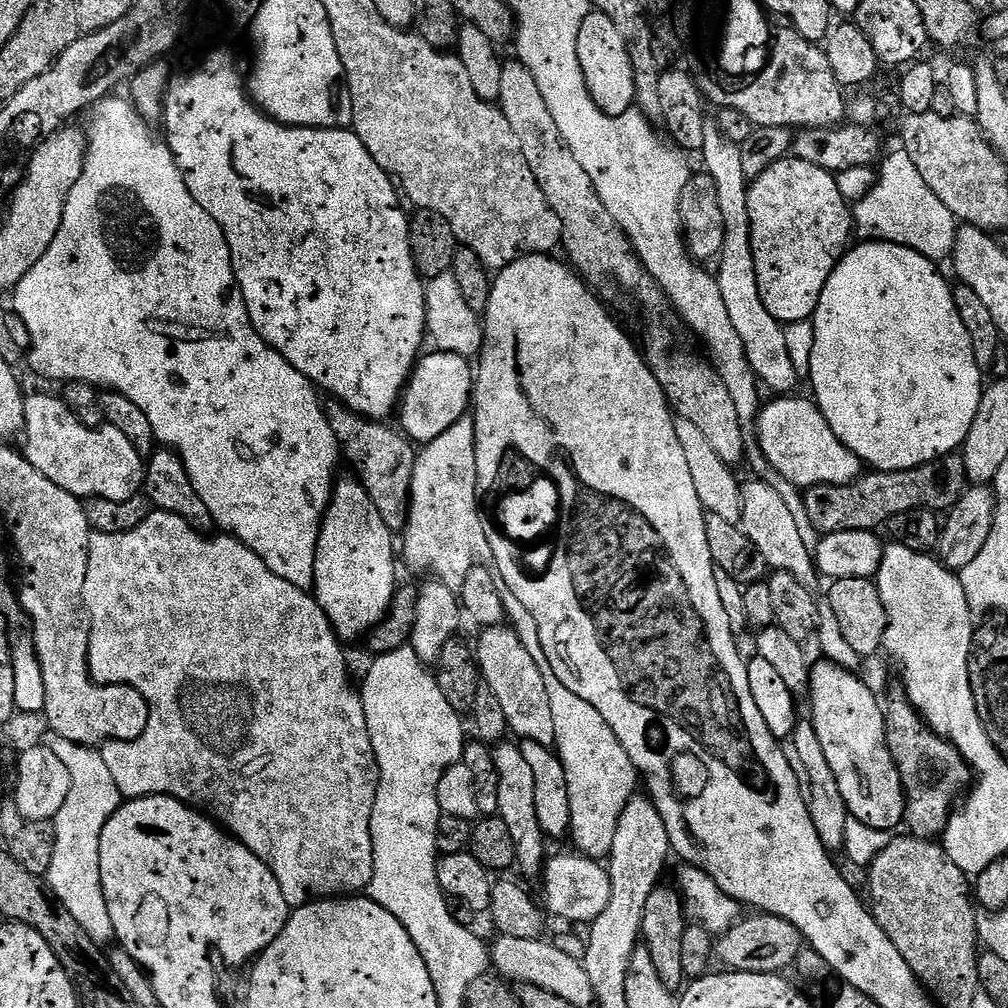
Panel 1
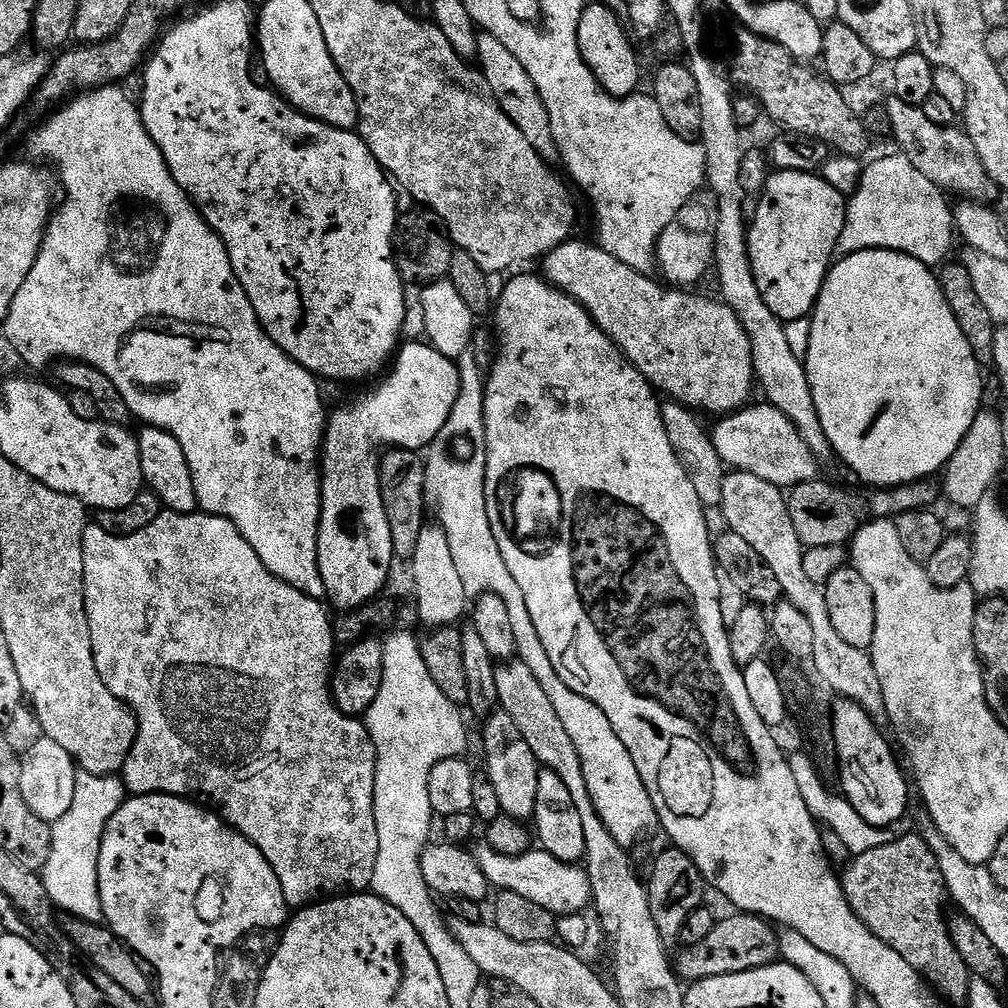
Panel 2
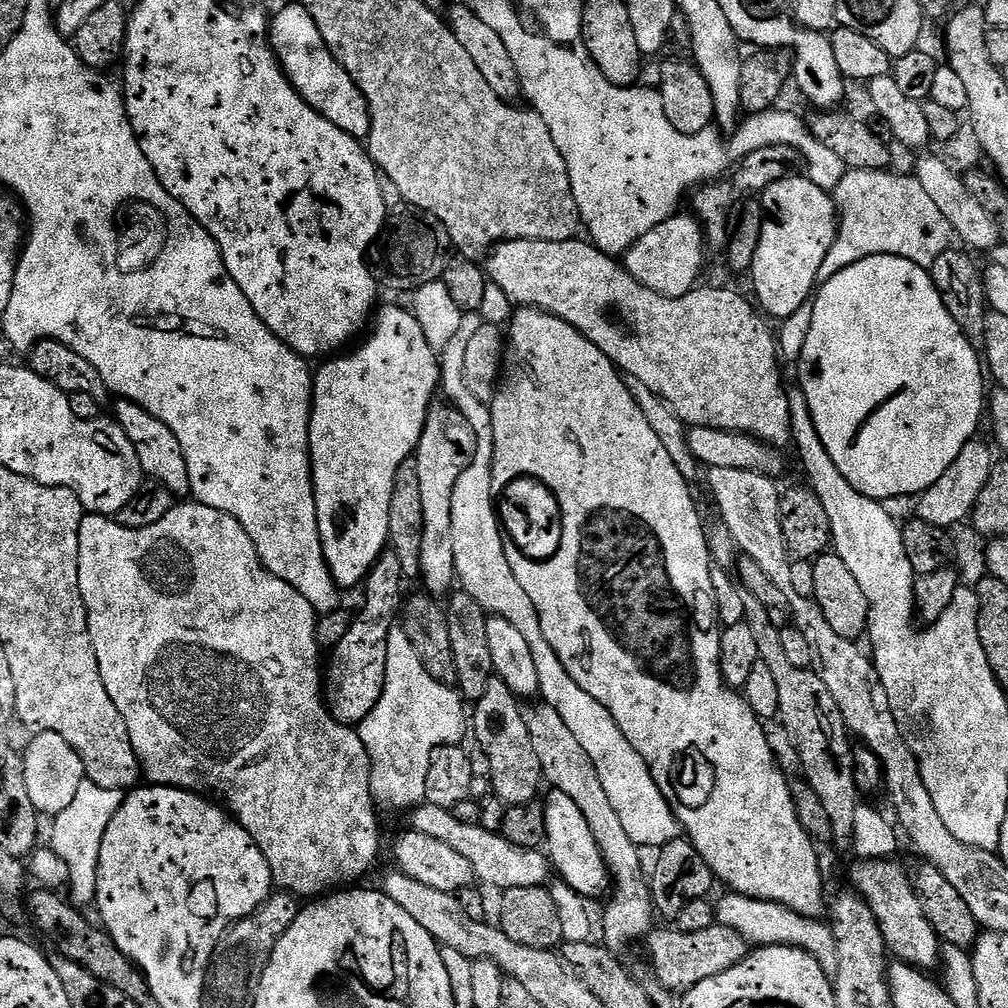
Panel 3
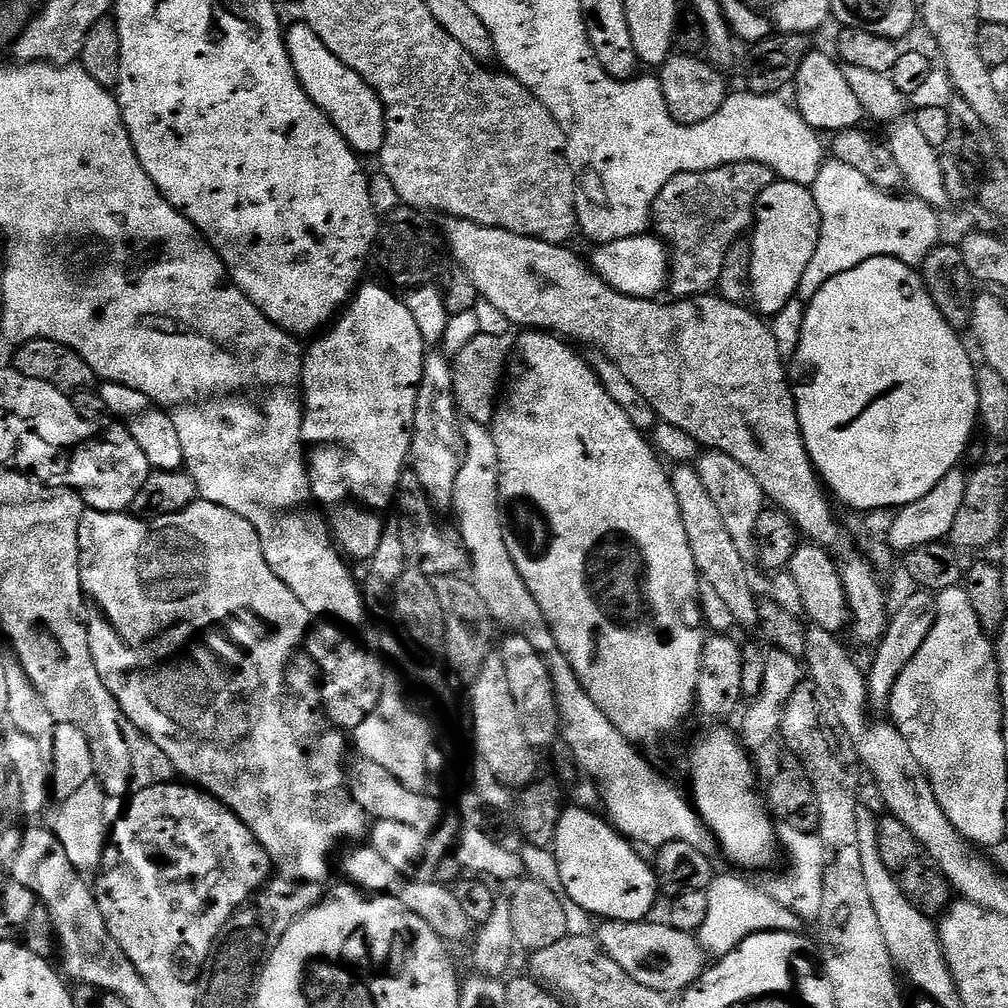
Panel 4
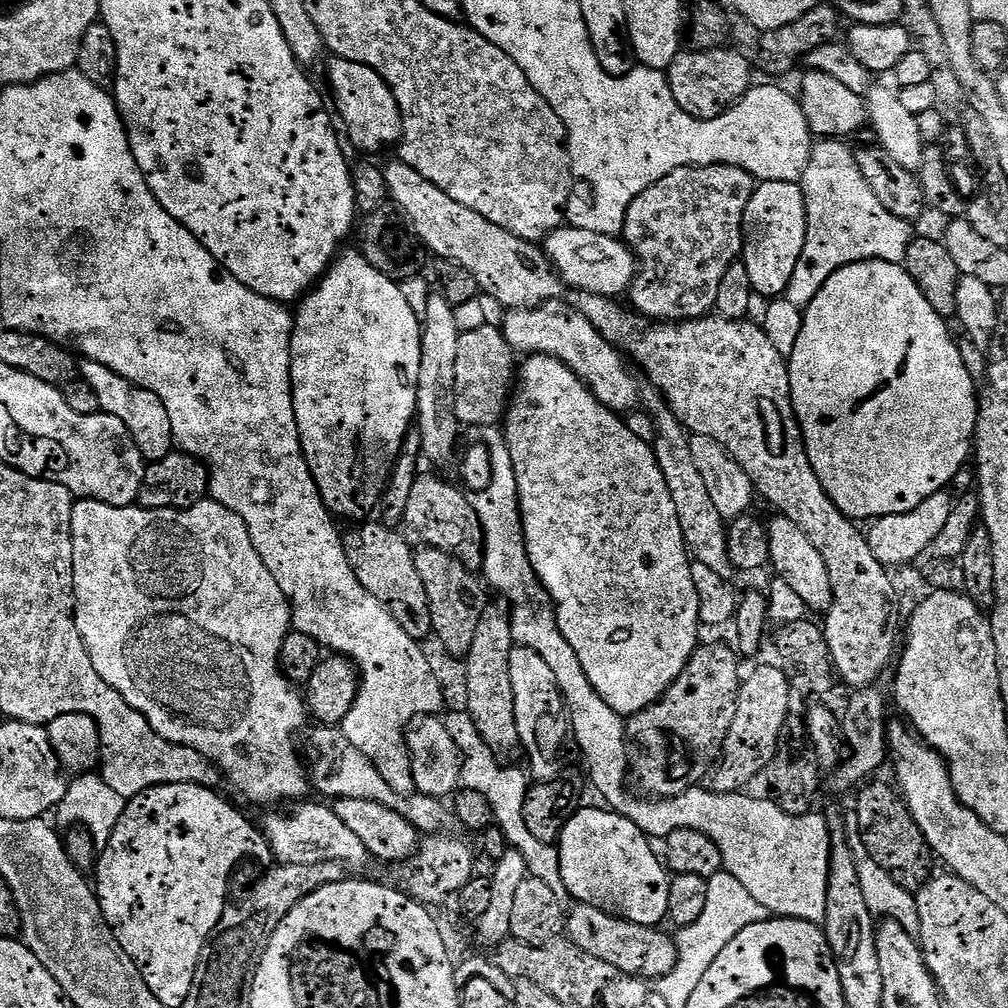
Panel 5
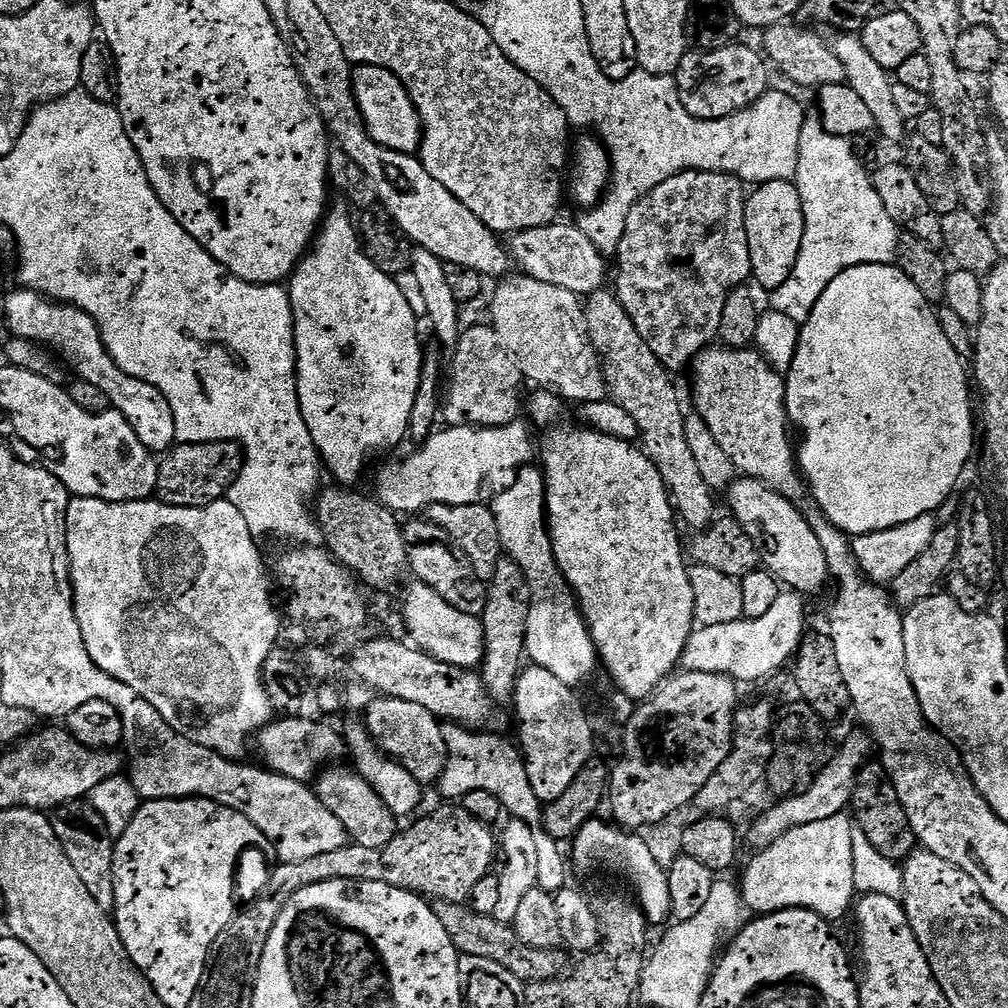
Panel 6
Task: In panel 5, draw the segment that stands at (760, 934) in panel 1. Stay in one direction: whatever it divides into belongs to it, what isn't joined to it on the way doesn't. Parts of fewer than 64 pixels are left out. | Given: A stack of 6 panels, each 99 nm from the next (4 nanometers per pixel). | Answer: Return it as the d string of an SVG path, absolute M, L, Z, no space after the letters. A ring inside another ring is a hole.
M577 903L566 916L567 939L586 950L586 954L594 954L594 958L602 958L602 962L610 962L610 966L628 976L639 976L645 982L660 981L675 968L677 941L660 931L664 930L631 924L589 904Z

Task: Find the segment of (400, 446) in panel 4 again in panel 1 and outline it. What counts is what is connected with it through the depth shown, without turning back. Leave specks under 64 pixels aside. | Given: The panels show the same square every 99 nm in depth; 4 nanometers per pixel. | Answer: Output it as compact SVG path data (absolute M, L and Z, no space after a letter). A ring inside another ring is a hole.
M435 350L429 352L429 356L427 353L417 360L398 405L399 427L409 440L420 446L446 434L446 430L450 430L454 422L466 415L472 402L474 387L474 368L469 357ZM337 479L332 493L332 501L328 504L327 510L324 512L324 521L320 523L320 533L318 534L318 542L316 543L316 557L314 558L314 582L312 588L316 600L322 606L322 610L326 614L326 618L332 623L332 630L336 633L341 641L356 640L367 637L368 633L382 622L382 618L387 614L388 608L392 604L392 600L396 597L398 581L396 581L396 560L398 564L398 556L392 553L392 540L394 540L393 532L388 529L386 522L382 522L382 514L378 514L374 502L370 502L370 494L366 494L366 490L360 485L359 479L352 480Z

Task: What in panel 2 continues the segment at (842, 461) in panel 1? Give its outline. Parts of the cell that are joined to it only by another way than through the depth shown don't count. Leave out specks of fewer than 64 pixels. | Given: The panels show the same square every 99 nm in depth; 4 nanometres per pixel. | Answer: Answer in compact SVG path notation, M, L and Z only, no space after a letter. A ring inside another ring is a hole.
M759 403L725 415L716 422L715 428L713 426L711 429L714 448L725 466L737 472L754 474L754 478L762 478L762 482L770 482L781 490L817 479L816 456L810 450L810 446L802 442L802 434L798 434L794 422L790 422L790 418L786 418L786 414L782 414L782 410L778 410L772 404Z

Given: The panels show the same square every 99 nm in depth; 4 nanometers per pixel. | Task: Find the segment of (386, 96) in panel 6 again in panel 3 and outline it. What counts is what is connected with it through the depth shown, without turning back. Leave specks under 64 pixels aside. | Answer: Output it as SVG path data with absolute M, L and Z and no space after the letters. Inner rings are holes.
M303 3L288 4L270 20L270 43L281 68L288 76L288 81L297 88L301 98L316 113L346 130L358 141L363 141L370 134L370 110L362 90L346 74L346 70L332 56L326 46L314 18L305 10Z

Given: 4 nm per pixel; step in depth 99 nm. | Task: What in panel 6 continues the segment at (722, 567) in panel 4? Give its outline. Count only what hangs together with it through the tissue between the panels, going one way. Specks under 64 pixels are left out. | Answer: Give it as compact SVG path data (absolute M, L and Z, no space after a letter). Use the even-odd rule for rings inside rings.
M615 291L593 292L583 301L582 307L584 325L600 360L600 367L604 370L609 397L615 404L622 406L630 418L634 418L640 431L642 451L650 458L650 462L654 462L658 474L662 474L662 482L677 517L683 523L685 520L692 530L707 528L718 516L716 500L712 497L715 496L714 490L706 478L702 478L694 462L694 454L690 451L690 444L686 442L686 409L680 405L680 396L672 385L673 377L662 366L662 362L654 358L654 350L642 342L642 334L634 330L634 322L630 322L630 314L626 314L618 302Z

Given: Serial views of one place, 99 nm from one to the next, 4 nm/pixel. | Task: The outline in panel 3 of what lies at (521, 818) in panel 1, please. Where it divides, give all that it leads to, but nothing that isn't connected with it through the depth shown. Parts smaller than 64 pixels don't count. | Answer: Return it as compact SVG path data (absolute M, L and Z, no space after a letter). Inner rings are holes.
M493 678L490 686L486 686L486 694L475 701L473 708L470 728L473 733L476 731L476 740L488 759L488 768L492 771L491 791L505 806L533 803L541 795L540 784L543 785L545 779L538 754L534 754L534 742L530 742L530 730L526 730L521 701L506 682Z

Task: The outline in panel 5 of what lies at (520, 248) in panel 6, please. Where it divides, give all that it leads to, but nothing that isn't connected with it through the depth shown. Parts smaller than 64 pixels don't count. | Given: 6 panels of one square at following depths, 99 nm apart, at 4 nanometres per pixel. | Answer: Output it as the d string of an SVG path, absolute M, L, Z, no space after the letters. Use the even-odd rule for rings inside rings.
M565 226L551 232L548 239L543 241L542 247L548 253L548 259L552 261L560 279L564 281L569 289L576 288L577 293L589 292L599 296L620 298L623 292L625 295L631 289L632 282L636 278L638 271L637 258L623 239L615 236L594 234L594 230L582 230L581 228Z

